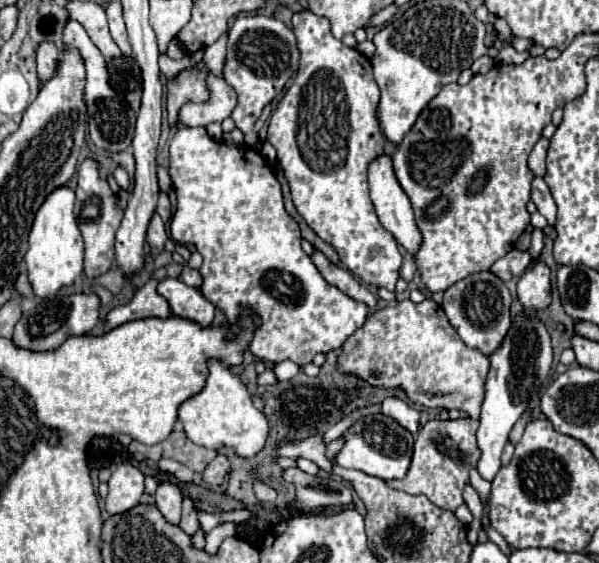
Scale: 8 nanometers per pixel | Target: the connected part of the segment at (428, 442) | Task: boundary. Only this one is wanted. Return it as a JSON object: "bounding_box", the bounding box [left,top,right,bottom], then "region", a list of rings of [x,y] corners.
{"bounding_box":[390,419,480,509],"region":[[[456,419],[456,421],[428,421],[416,437],[414,455],[410,469],[404,479],[390,481],[390,487],[406,491],[410,495],[426,495],[434,505],[442,509],[458,509],[462,499],[462,489],[468,483],[468,471],[476,467],[480,449],[476,445],[476,419]]]}

